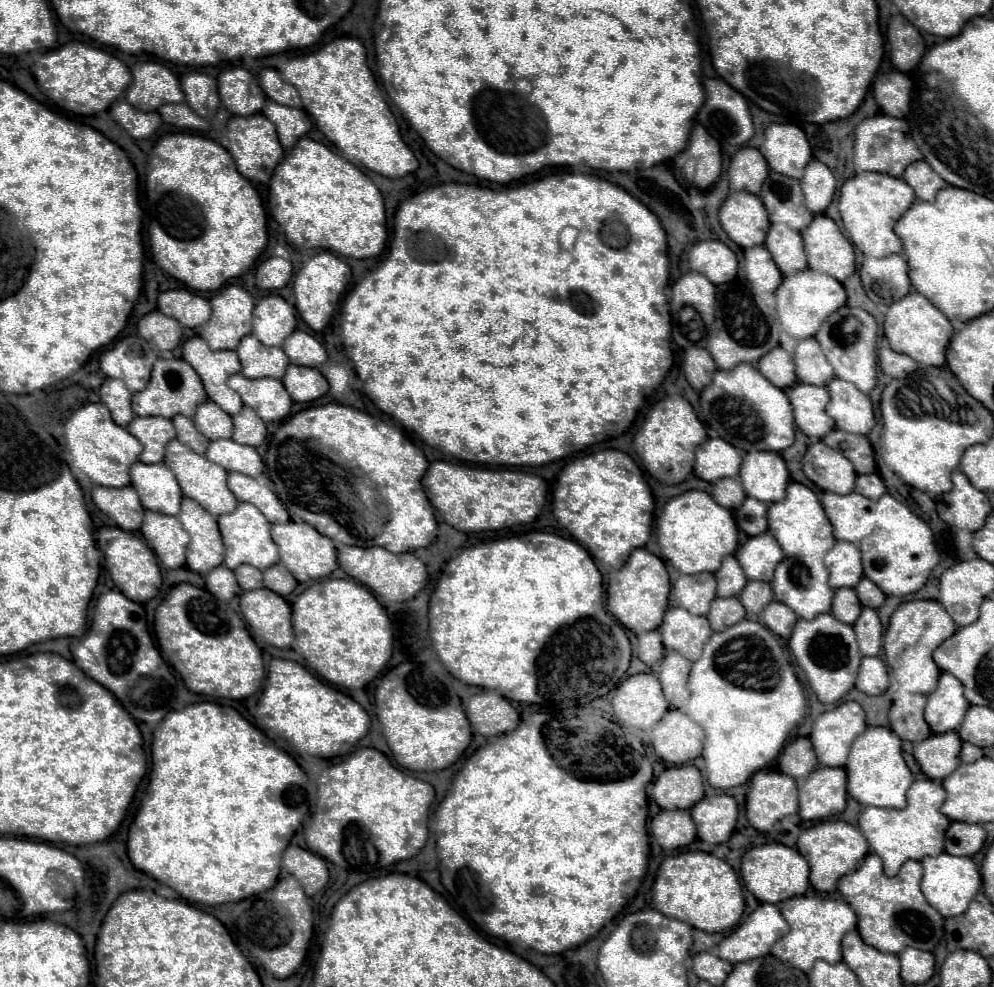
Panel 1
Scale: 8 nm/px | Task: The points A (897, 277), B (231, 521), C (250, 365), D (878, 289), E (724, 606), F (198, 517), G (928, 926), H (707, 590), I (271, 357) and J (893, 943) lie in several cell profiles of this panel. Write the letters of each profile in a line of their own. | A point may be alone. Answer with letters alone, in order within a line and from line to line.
A D
B
C I
E
F
G J
H

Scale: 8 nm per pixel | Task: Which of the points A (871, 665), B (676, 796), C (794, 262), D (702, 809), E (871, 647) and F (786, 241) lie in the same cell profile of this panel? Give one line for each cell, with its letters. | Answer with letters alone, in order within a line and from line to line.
A
B
C F
D
E

